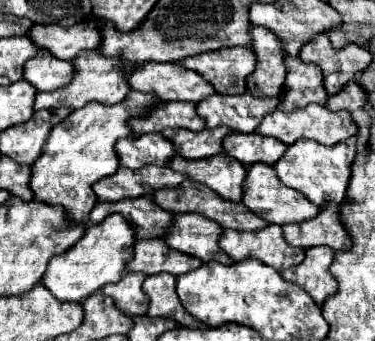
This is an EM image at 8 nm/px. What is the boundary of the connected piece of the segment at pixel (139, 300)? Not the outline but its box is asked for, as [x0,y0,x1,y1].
[101,273,149,315]

